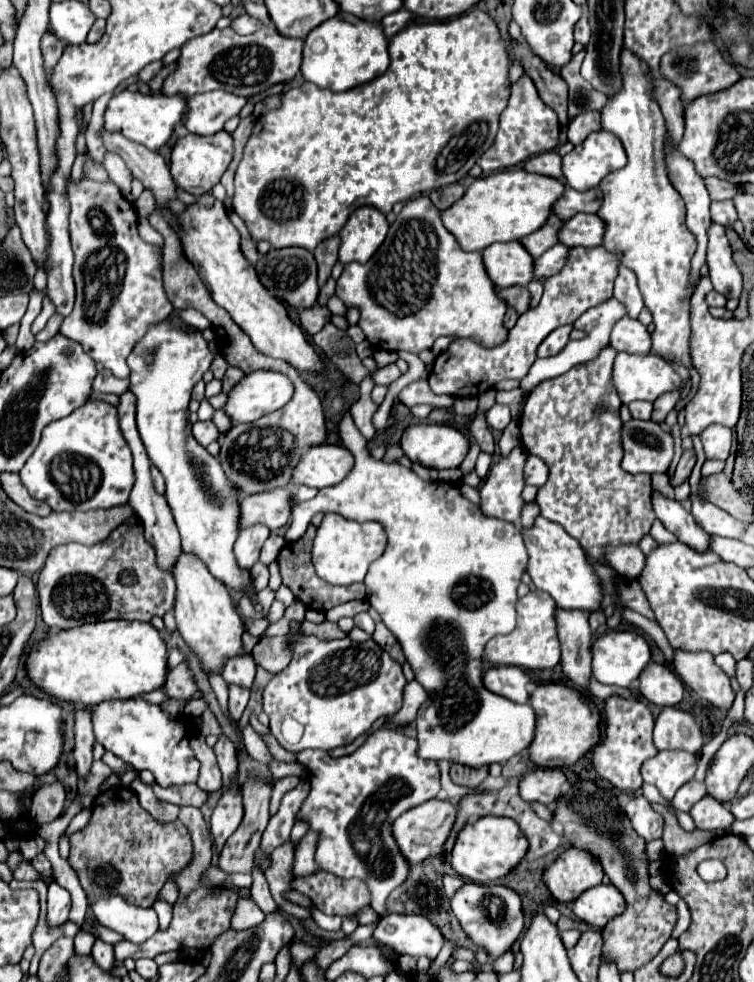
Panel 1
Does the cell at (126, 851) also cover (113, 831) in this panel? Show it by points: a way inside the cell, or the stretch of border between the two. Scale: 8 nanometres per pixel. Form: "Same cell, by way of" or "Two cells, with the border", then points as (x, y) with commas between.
Same cell, by way of (114, 839)

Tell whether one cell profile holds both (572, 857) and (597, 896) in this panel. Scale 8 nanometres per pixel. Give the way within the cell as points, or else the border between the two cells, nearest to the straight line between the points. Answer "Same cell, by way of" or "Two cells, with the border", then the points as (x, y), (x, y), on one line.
Two cells, with the border (570, 906), (583, 892), (585, 892), (585, 890), (589, 890), (589, 888), (593, 888), (593, 886), (598, 886), (599, 884), (602, 884)

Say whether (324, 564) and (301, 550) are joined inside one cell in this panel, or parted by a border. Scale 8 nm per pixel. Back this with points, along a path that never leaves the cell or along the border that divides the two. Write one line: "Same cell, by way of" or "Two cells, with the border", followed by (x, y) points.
Two cells, with the border (317, 528), (316, 536), (311, 550), (312, 563), (315, 567), (315, 572), (325, 582), (328, 582), (332, 585), (350, 586), (356, 583), (364, 583)

